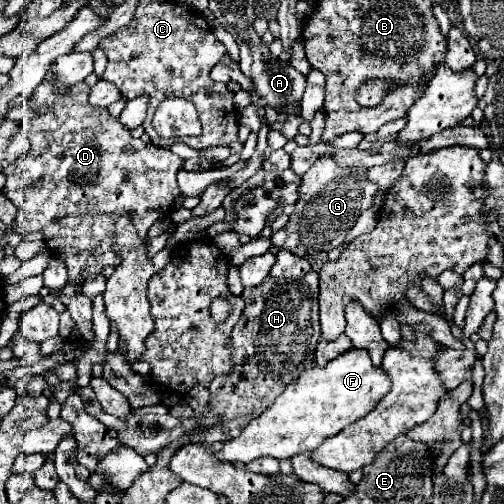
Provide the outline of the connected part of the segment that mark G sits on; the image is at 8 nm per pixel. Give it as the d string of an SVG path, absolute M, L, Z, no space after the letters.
M330 154L320 156L320 160L316 160L316 164L302 176L296 210L286 228L272 234L272 246L286 248L308 260L326 258L324 254L342 244L358 216L374 204L374 194L376 186L366 178L366 168L336 166Z

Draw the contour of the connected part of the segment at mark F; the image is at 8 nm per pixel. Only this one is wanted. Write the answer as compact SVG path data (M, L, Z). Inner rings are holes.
M352 348L340 358L332 360L326 368L310 368L300 374L298 380L274 400L274 404L254 418L238 438L224 442L216 452L216 460L248 464L260 456L272 456L276 460L292 458L294 454L314 450L324 438L334 436L348 424L366 416L378 400L388 392L388 378L382 368L374 368L368 352Z

